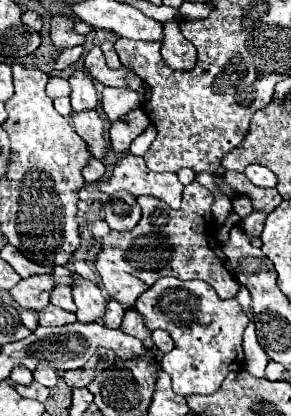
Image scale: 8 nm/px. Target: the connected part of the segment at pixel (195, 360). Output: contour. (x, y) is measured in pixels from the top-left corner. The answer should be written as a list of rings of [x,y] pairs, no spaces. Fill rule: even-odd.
[[[172,276],[160,278],[138,298],[136,310],[144,316],[150,330],[160,328],[172,334],[176,346],[172,352],[164,354],[160,364],[170,374],[176,394],[212,394],[220,388],[230,370],[244,366],[242,334],[250,318],[236,300],[218,298],[208,282],[184,282]]]

